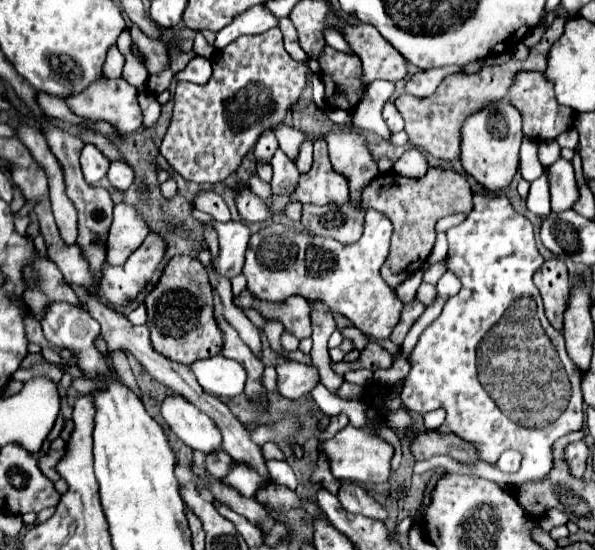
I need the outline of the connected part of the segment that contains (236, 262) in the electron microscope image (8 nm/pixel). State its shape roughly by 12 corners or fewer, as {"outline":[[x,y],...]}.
{"outline":[[196,209],[213,224],[221,254],[215,268],[227,278],[241,274],[251,236],[243,220],[217,222]]}

